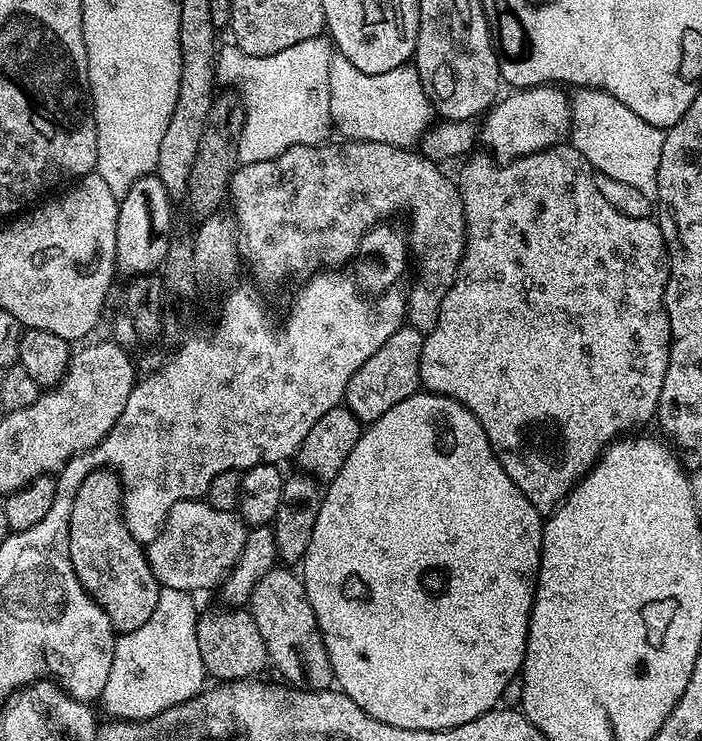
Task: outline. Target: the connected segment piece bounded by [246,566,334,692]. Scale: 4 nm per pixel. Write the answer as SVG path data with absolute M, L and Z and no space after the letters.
M284 566L269 570L252 590L247 609L252 613L258 631L266 642L271 667L277 668L293 689L305 692L327 692L333 687L334 677L326 646L310 598L304 589L304 581L295 571Z

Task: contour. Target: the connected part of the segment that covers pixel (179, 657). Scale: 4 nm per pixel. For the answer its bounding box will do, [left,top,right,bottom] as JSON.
[99,586,206,720]

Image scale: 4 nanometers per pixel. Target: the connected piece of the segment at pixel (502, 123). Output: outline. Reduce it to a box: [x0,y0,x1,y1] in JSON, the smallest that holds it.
[478,86,572,162]

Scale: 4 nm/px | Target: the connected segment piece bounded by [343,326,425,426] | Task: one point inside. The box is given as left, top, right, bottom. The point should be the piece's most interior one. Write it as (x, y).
(392, 374)

